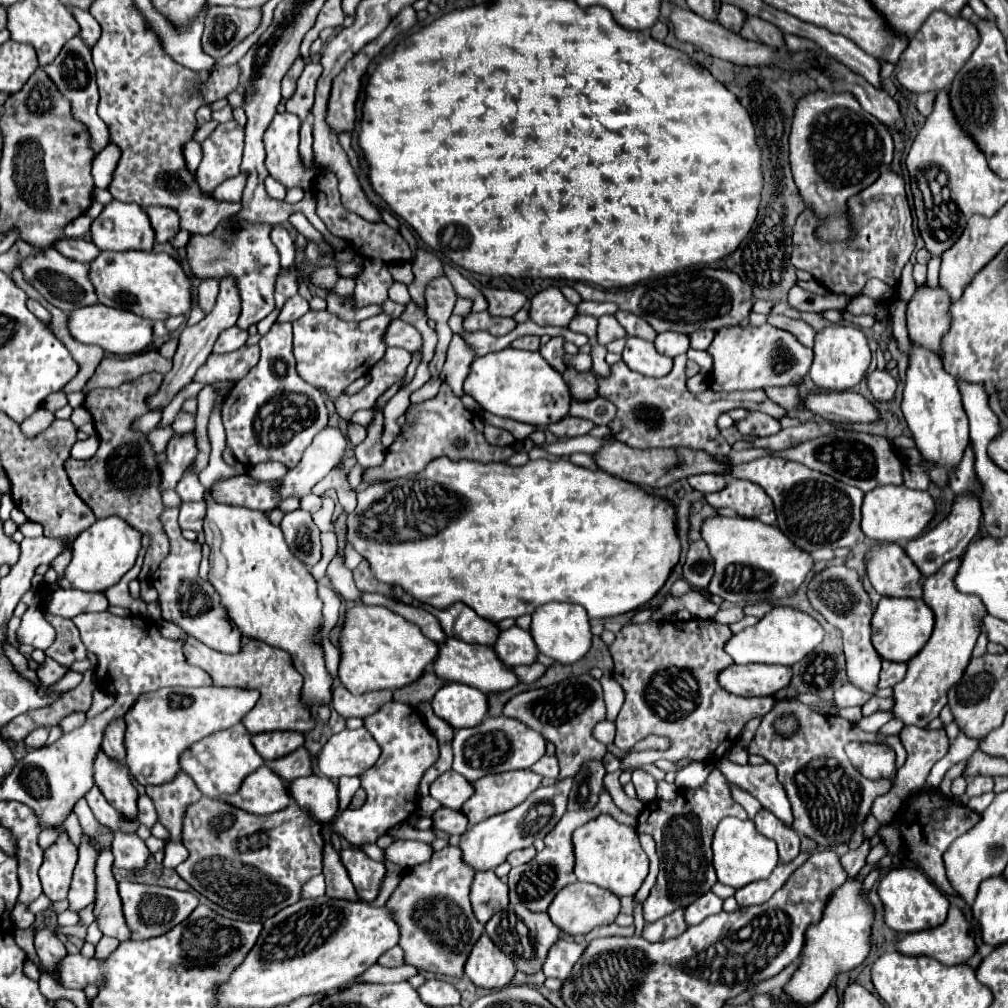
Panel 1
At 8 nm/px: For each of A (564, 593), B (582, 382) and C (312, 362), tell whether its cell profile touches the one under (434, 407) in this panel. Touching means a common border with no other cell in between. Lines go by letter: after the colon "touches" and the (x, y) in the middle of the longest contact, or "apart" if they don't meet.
A: touches (448, 458)
B: apart
C: apart

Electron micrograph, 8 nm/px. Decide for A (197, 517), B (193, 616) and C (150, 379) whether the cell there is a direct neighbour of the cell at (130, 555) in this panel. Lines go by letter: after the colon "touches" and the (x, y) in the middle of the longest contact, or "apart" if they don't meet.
A: apart
B: apart
C: touches (122, 520)

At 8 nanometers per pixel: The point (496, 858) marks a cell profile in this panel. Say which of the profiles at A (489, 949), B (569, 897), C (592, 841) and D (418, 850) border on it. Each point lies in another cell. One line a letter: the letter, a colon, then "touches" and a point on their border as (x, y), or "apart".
A: apart
B: apart
C: apart
D: apart

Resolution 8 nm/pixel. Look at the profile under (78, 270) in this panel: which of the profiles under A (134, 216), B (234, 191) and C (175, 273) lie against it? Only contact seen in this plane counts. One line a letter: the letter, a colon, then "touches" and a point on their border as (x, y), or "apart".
A: apart
B: apart
C: touches (92, 283)

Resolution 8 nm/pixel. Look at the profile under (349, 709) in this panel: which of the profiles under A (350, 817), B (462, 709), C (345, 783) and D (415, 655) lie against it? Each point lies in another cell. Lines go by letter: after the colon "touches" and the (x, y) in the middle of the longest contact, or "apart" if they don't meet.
A: touches (378, 709)
B: apart
C: apart
D: touches (363, 692)

